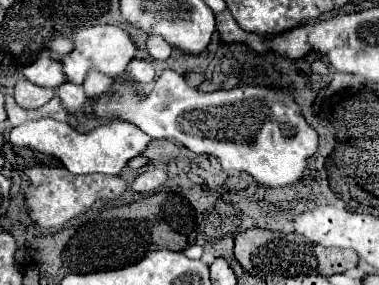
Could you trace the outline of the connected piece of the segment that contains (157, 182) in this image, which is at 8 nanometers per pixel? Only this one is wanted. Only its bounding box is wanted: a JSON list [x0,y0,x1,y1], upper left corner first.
[130,169,166,193]

